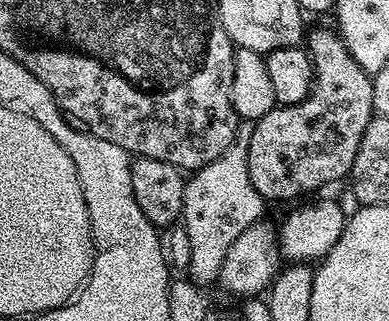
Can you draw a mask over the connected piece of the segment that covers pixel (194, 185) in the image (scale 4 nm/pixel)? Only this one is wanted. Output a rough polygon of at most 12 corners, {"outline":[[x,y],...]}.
{"outline":[[253,122],[185,183],[188,275],[217,279],[227,249],[262,219],[251,184]]}

